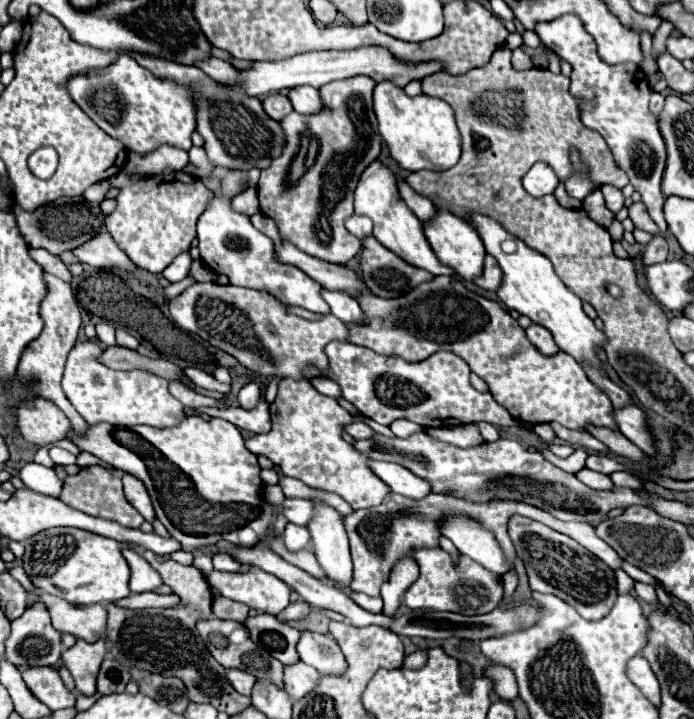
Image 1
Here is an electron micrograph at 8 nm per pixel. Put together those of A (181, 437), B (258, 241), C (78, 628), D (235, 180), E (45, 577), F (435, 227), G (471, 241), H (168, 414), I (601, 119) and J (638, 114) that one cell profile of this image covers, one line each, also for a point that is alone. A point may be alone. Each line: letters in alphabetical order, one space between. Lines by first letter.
A
B D
C
E
F G
H
I J

